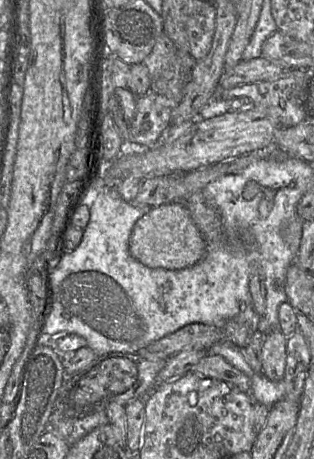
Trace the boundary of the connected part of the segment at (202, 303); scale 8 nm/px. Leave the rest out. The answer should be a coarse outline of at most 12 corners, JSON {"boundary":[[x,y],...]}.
{"boundary":[[100,189],[82,240],[46,263],[37,344],[136,353],[248,305],[247,258],[129,253],[152,207]]}

